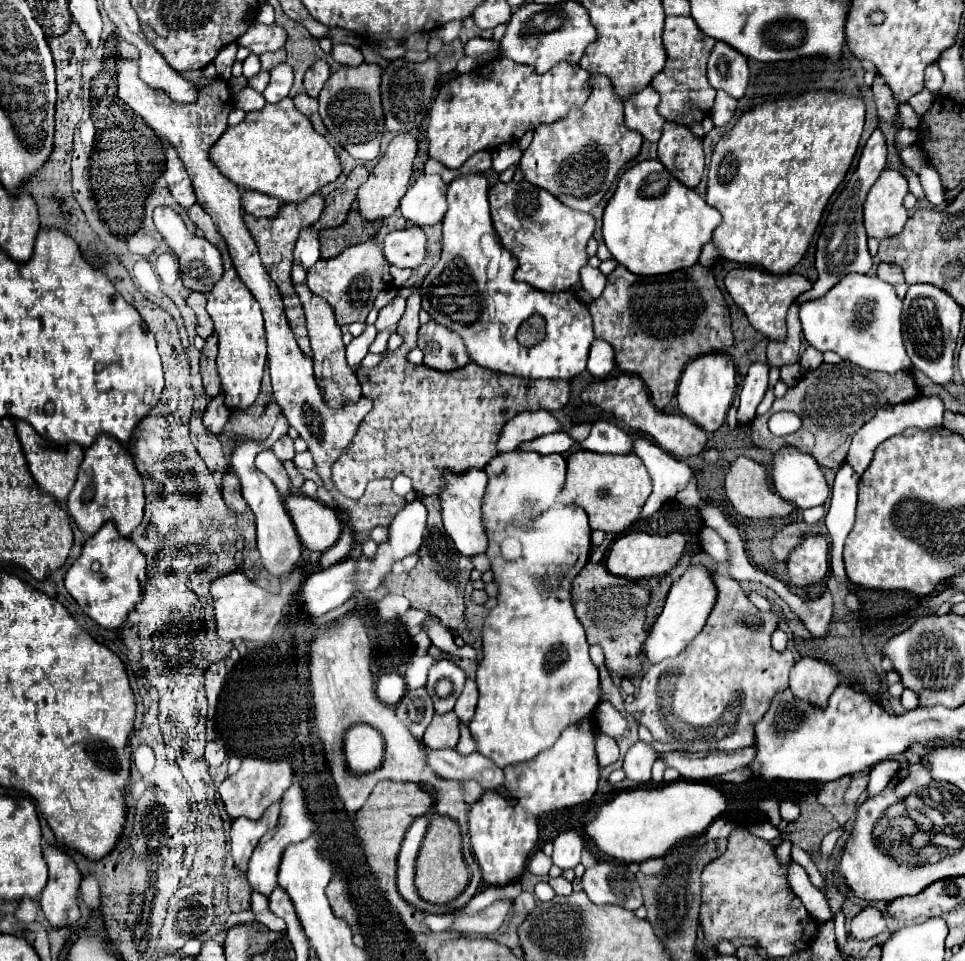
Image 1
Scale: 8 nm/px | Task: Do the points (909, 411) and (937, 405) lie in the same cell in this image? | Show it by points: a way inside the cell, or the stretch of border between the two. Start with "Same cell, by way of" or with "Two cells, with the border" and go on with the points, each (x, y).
Same cell, by way of (923, 404)

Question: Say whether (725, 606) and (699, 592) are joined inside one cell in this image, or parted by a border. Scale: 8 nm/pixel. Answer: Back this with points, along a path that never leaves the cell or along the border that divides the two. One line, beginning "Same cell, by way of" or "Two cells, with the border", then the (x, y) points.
Two cells, with the border (660, 662), (677, 656), (682, 652), (706, 625), (706, 620), (712, 611), (713, 605), (716, 603), (717, 596), (716, 587), (712, 582), (709, 570)

